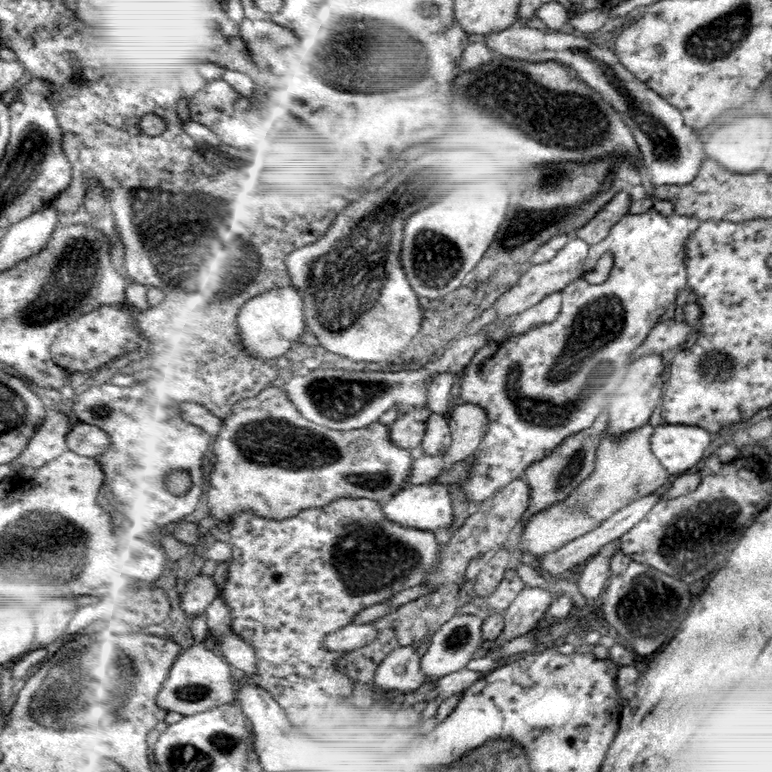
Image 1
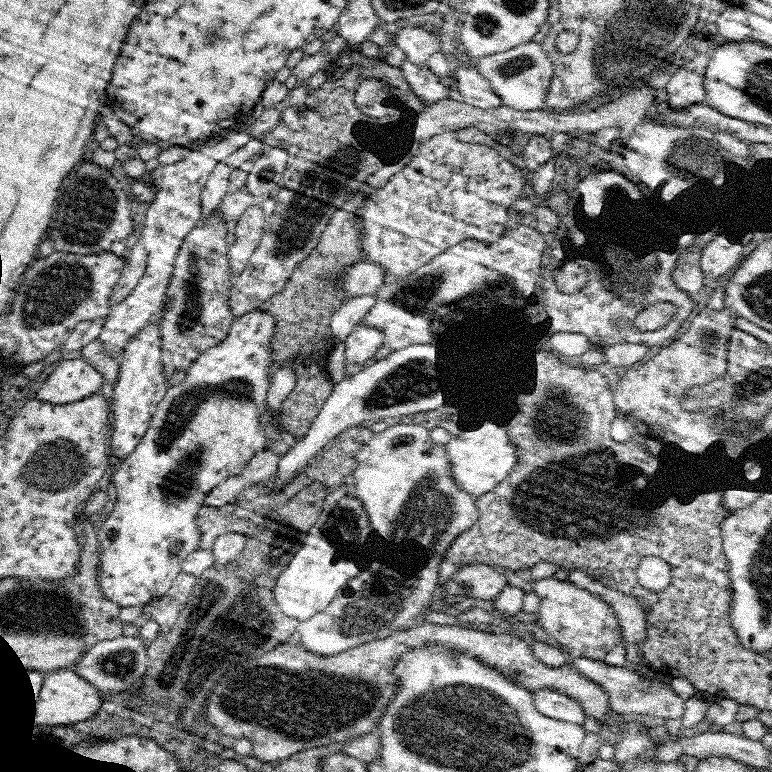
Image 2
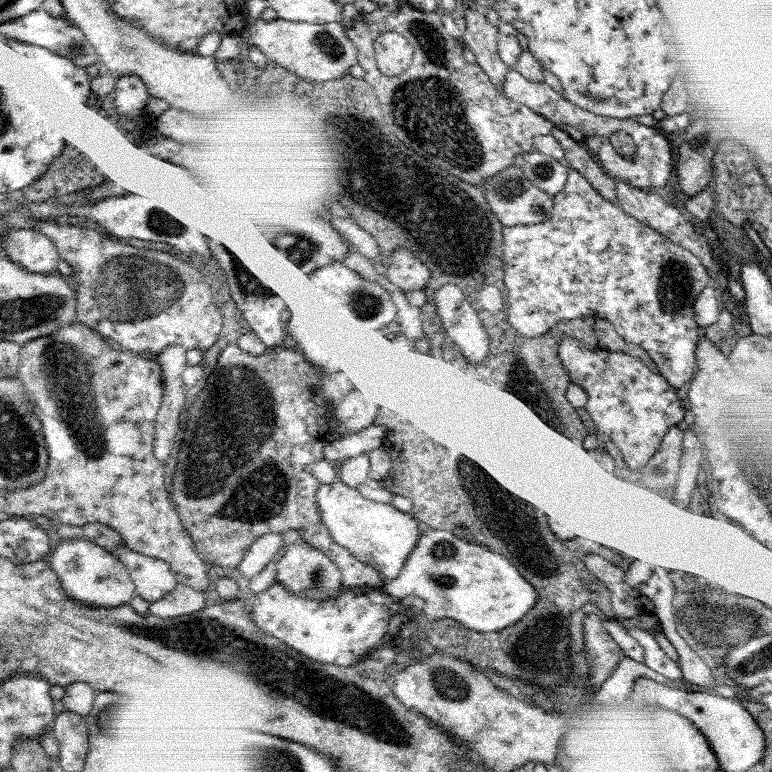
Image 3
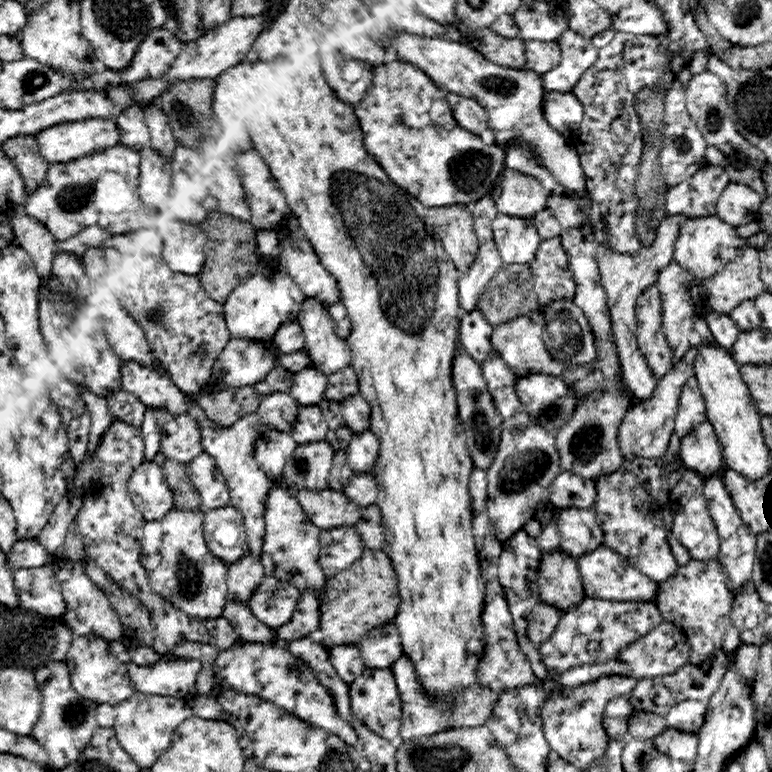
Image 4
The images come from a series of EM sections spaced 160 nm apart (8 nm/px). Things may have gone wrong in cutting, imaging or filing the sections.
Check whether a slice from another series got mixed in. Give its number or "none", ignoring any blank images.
4

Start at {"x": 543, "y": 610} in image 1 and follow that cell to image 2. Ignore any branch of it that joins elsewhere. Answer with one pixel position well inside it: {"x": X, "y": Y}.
{"x": 216, "y": 187}

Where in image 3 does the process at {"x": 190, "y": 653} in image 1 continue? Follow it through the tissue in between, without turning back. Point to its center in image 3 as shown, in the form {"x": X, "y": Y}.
{"x": 316, "y": 51}

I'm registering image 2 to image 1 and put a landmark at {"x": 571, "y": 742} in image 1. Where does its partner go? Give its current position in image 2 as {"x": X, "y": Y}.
{"x": 149, "y": 72}

